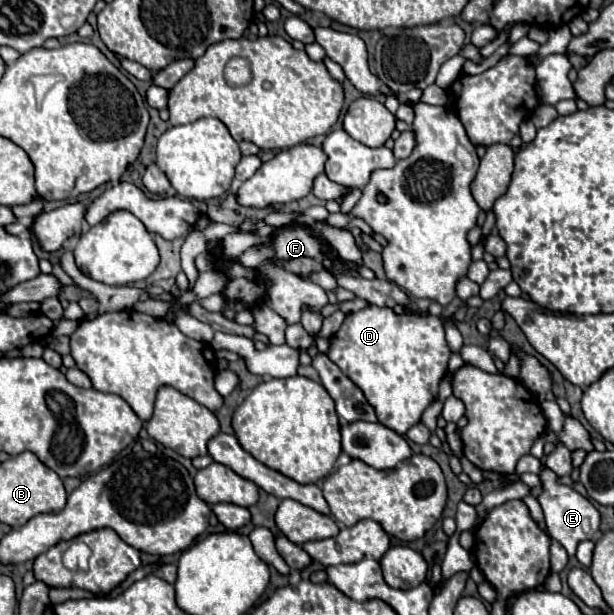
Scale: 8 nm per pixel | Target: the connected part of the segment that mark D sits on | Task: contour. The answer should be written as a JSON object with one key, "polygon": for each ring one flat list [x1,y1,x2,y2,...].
{"polygon":[[370,304,346,316,340,330,330,338,328,356,366,394,378,420,404,436,438,398,438,384,448,370,450,348,438,316,396,314,392,308]]}

